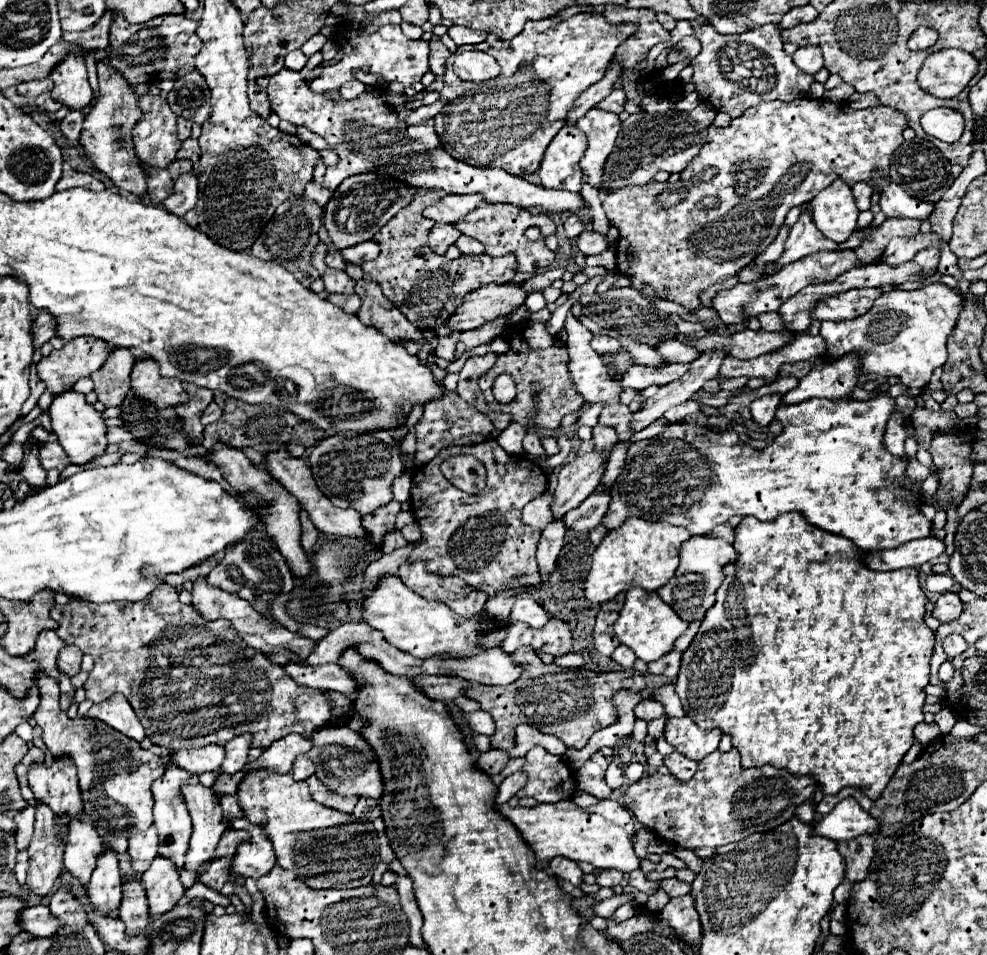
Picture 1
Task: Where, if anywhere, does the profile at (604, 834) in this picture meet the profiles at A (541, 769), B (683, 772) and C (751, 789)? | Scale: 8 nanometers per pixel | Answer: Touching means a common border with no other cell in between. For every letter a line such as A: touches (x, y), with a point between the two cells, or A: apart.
A: touches (554, 802)
B: apart
C: touches (629, 811)

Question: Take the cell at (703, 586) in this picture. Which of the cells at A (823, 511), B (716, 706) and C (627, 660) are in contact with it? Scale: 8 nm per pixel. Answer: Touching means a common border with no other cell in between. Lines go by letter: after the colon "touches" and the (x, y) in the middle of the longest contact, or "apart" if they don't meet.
A: touches (699, 534)
B: touches (722, 579)
C: apart

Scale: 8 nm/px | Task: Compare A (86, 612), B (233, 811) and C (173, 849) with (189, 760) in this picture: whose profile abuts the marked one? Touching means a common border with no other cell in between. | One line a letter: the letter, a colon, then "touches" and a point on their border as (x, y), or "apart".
A: touches (196, 747)
B: apart
C: touches (179, 767)

